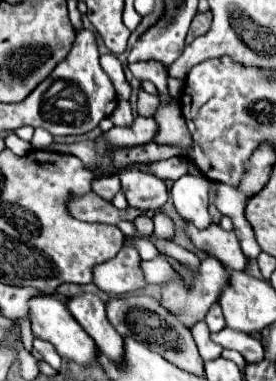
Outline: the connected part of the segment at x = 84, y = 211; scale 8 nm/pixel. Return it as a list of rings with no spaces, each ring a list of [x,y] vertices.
[[[95,193],[71,199],[69,211],[75,219],[91,223],[107,223],[107,225],[117,225],[119,221],[133,221],[137,215],[141,215],[141,211],[137,209],[117,209],[113,203],[101,199]]]

